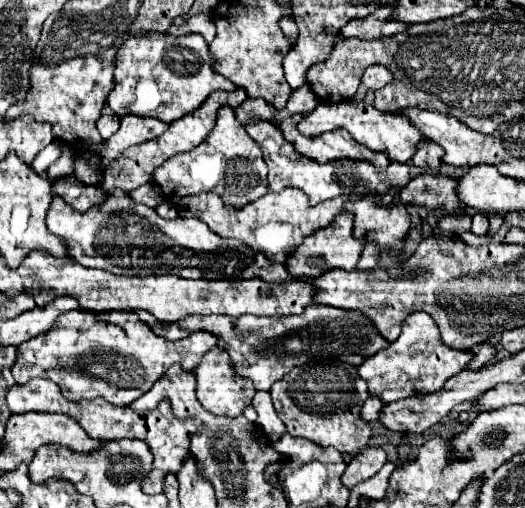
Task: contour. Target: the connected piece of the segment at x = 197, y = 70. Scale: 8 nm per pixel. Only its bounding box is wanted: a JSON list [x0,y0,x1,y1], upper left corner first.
[108,32,236,124]

